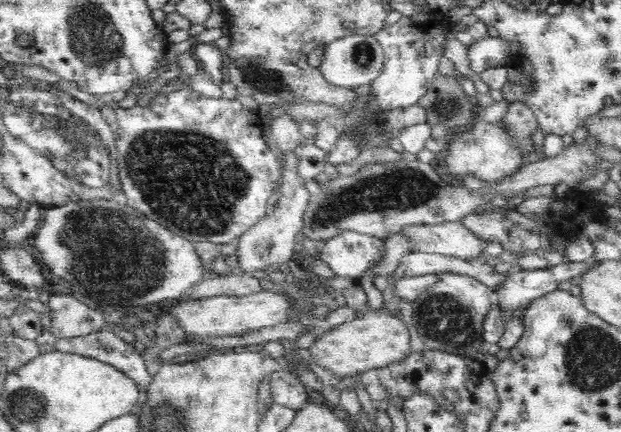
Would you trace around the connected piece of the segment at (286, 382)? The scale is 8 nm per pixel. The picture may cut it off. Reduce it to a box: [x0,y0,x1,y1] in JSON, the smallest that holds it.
[270,369,309,411]

